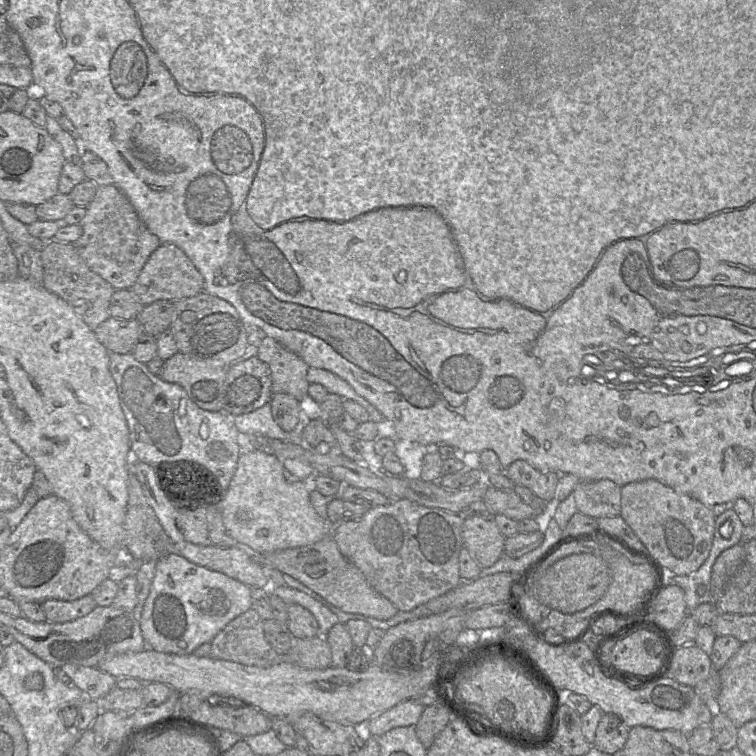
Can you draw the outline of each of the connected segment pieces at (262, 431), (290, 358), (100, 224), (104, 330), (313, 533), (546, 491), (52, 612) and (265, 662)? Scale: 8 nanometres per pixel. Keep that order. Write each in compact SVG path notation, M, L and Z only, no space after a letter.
M264 406L246 413L232 417L232 420L241 433L241 436L261 436L281 441L299 441L299 432L286 432L274 421L271 406Z
M263 337L257 357L271 370L272 395L286 393L300 401L307 395L309 366L271 337Z
M114 184L99 186L79 223L82 235L74 243L87 266L116 289L130 289L149 256L162 244L141 221L126 195Z
M110 316L94 329L94 333L109 352L127 354L133 352L144 330L137 318L120 319Z
M261 449L241 452L235 473L220 501L222 522L229 536L252 554L310 545L331 534L333 527L320 517L310 503L310 482L303 482L289 474L282 460Z
M516 460L505 469L505 474L515 483L530 489L547 504L555 503L555 490L561 474L542 472L524 460Z
M88 594L73 601L49 599L40 603L46 621L50 623L64 623L86 616L97 605L92 594Z
M249 609L230 621L210 642L211 657L246 666L270 667L287 659L278 654L264 636L263 620L254 609Z

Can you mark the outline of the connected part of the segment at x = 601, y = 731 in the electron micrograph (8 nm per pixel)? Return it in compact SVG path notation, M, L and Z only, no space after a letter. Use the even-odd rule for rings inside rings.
M606 713L598 723L593 746L603 753L619 755L628 732L629 728L617 715Z

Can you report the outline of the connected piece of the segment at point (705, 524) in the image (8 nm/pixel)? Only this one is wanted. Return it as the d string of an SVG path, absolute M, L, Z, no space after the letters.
M655 479L621 486L620 516L667 575L690 574L698 570L709 556L716 519L711 508Z

